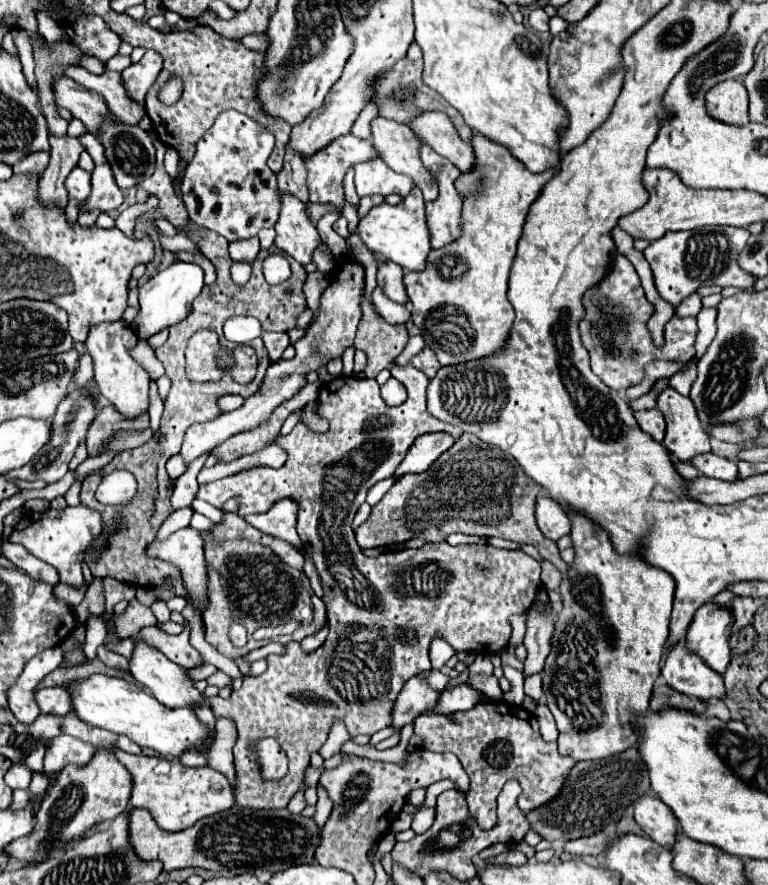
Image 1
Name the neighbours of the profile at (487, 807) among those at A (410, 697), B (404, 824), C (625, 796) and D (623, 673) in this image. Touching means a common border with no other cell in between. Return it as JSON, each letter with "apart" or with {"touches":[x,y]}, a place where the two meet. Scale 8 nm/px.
{"A":{"touches":[419,715]},"B":"apart","C":{"touches":[557,794]},"D":{"touches":[564,755]}}

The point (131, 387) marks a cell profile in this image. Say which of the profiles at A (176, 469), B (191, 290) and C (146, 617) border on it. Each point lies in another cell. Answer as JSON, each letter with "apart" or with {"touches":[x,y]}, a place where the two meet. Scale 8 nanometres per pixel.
{"A":"apart","B":{"touches":[134,330]},"C":"apart"}

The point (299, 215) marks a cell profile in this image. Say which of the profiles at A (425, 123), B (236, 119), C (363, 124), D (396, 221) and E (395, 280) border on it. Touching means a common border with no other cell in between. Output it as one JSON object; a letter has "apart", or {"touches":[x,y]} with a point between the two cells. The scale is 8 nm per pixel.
{"A":"apart","B":{"touches":[279,208]},"C":"apart","D":"apart","E":"apart"}

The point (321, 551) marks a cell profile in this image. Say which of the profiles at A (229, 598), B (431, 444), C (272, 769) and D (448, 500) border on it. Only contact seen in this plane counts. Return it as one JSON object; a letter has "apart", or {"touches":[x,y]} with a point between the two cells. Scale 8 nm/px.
{"A":{"touches":[325,609]},"B":{"touches":[418,438]},"C":{"touches":[259,762]},"D":{"touches":[355,538]}}

